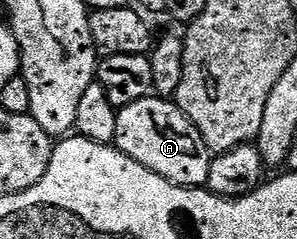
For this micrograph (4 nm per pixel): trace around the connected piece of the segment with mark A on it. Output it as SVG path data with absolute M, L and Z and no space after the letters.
M152 94L145 100L118 109L114 147L170 184L179 184L183 188L202 188L209 178L213 154L205 146L197 126L189 122L178 104L167 98Z

